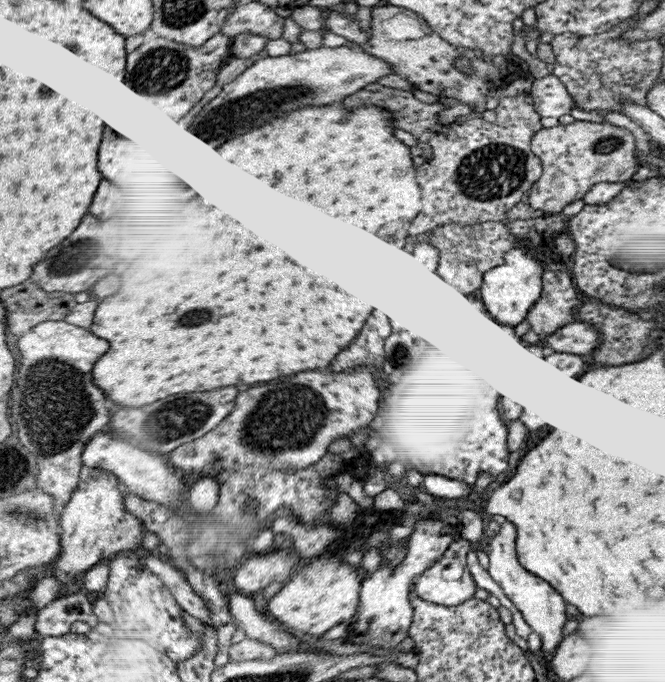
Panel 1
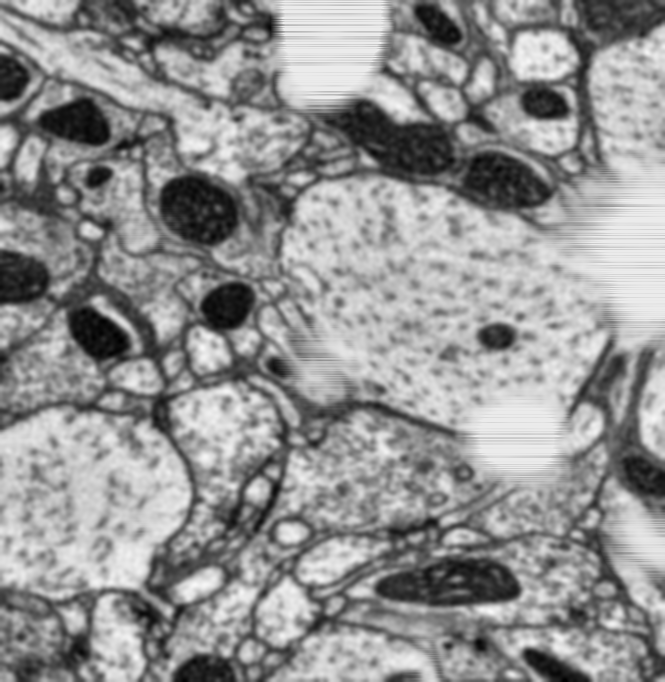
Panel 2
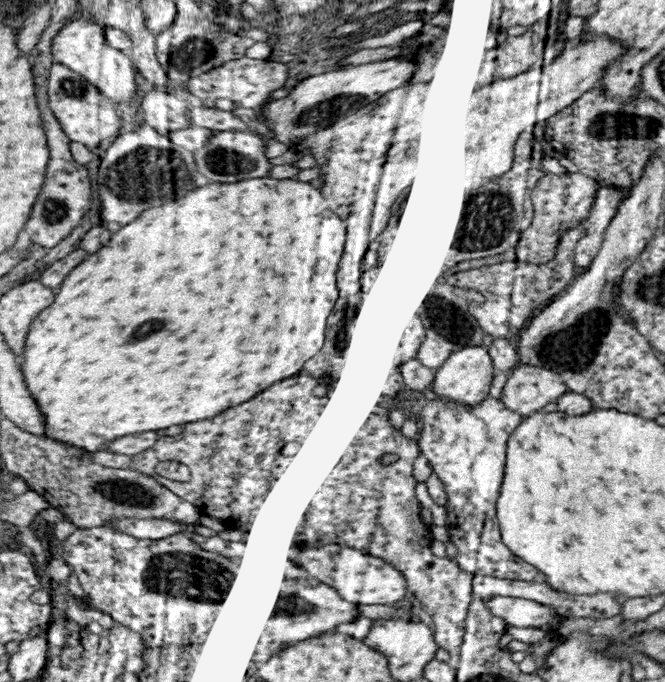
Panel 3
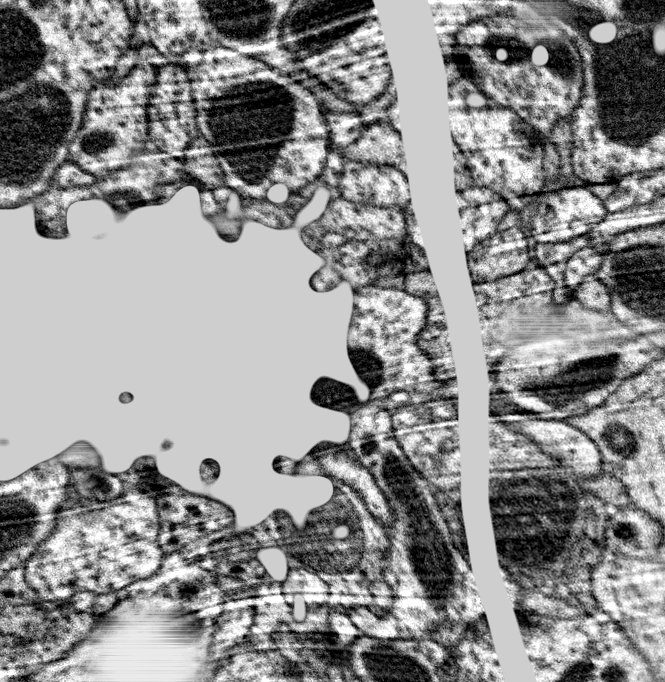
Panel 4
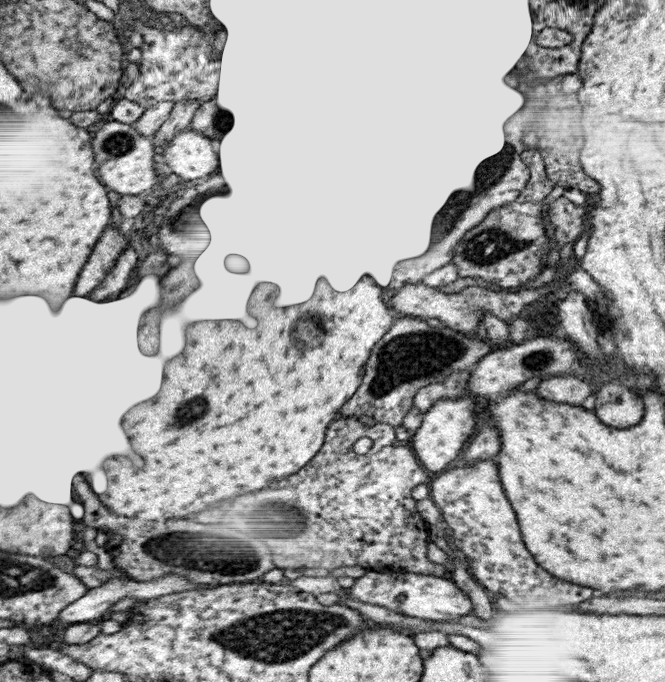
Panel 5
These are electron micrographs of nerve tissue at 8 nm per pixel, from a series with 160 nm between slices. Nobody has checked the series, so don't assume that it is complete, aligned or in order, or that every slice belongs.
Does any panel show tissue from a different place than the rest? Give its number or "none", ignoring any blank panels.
4

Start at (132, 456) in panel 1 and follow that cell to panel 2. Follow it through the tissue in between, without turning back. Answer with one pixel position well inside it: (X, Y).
(586, 424)

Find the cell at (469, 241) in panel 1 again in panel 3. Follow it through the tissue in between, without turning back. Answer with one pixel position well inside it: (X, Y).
(448, 324)

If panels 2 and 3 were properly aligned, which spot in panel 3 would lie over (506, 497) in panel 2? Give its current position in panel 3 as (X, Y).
(132, 483)

